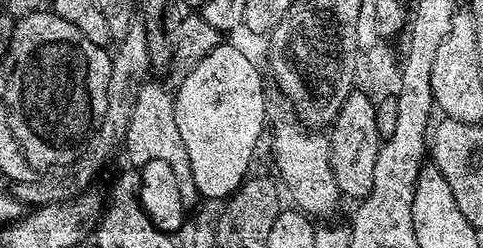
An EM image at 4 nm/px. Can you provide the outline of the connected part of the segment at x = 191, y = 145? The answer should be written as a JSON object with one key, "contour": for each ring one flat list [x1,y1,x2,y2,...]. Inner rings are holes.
{"contour":[[228,43,220,44,214,51,210,51,202,59,202,63,198,63,198,67,194,67,194,71,190,71,190,75,186,75,186,79,175,90,174,100,176,103,176,118,178,119,178,132,182,134,182,143,186,143,186,155,190,159,190,171,194,179,197,194,201,198,209,197,217,203,223,202,225,199,232,196,240,184,249,176,248,164,252,161,252,152,256,149,256,144,260,141,260,132,265,132,266,129,266,113,264,117,264,81,260,78,260,73,256,70,256,65,243,53,240,49,235,49,234,46]]}

